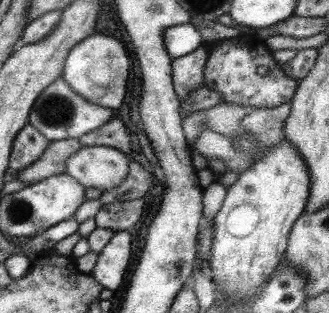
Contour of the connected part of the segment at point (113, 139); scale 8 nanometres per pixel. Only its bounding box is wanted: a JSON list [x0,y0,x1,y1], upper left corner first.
[77,117,130,155]

